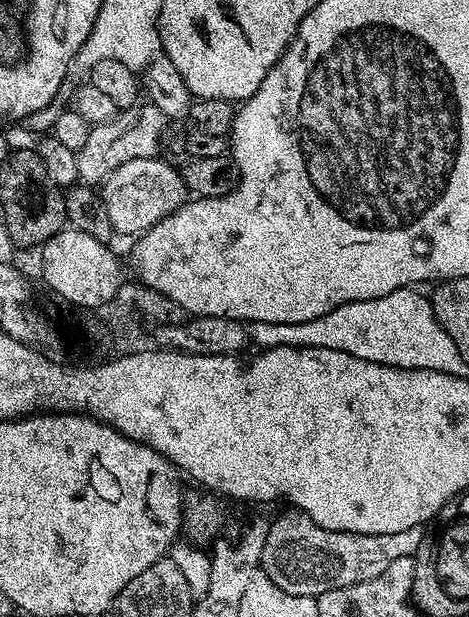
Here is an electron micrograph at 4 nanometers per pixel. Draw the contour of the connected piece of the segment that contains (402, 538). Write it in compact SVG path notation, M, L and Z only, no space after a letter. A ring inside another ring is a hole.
M285 510L277 521L269 524L269 533L265 539L265 545L261 551L260 571L271 578L279 590L287 594L299 594L300 596L318 596L327 590L335 590L343 586L355 586L359 582L367 582L383 570L395 558L407 558L413 556L421 539L425 537L426 529L422 526L411 526L411 530L398 530L395 534L355 534L354 532L336 532L335 530L323 530L307 514L296 510Z

